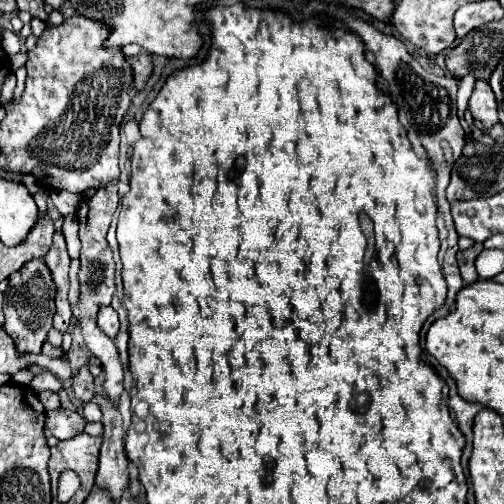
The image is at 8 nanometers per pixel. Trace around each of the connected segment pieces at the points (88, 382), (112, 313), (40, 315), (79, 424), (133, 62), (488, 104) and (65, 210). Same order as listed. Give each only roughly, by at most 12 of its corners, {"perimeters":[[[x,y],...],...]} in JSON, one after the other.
{"perimeters":[[[88,368],[72,378],[72,390],[82,402],[94,398],[94,376]],[[112,306],[98,312],[98,328],[110,338],[118,334],[118,314]],[[44,260],[8,278],[4,330],[40,354],[56,286]],[[74,410],[46,414],[46,428],[58,440],[84,432],[86,420]],[[148,52],[128,56],[134,72],[134,88],[142,90],[152,62]],[[476,82],[468,110],[484,128],[498,122],[488,82]],[[64,190],[50,194],[54,206],[66,216],[78,208],[82,194]]]}

